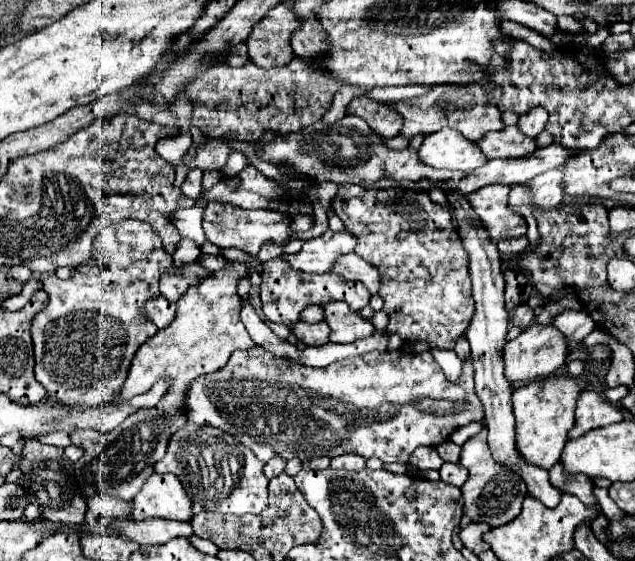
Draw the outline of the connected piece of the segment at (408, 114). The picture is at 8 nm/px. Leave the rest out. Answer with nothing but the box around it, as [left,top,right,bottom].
[392,84,504,142]

